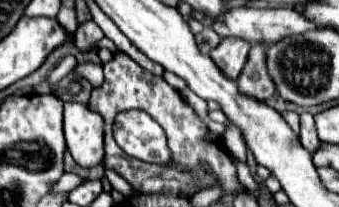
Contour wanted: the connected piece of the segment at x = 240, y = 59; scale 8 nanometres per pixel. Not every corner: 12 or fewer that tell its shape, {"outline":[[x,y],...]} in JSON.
{"outline":[[223,38],[211,58],[235,80],[251,44]]}

